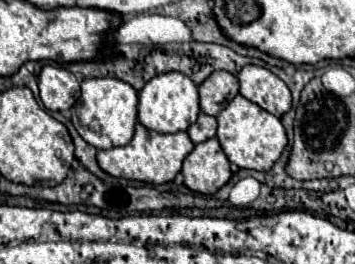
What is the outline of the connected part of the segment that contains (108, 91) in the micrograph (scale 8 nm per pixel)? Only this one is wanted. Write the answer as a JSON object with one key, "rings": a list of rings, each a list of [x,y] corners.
{"rings":[[[98,77],[98,79],[86,79],[82,81],[82,95],[80,105],[72,115],[72,123],[80,137],[94,145],[96,149],[110,149],[118,145],[130,143],[134,135],[134,127],[138,123],[136,119],[136,105],[138,105],[138,93],[132,85],[126,85],[124,81],[118,81],[114,77]]]}

